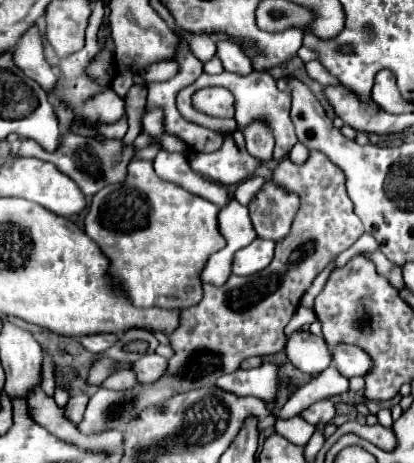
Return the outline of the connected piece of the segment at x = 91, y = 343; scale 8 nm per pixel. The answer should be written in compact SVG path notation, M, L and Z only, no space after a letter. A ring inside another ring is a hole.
M93 334L93 336L83 336L79 340L87 350L91 350L95 354L103 354L119 340L119 336L117 334Z

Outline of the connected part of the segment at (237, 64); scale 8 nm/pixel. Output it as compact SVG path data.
M219 40L217 42L217 56L223 62L223 68L229 72L237 72L237 74L249 74L251 68L251 60L247 56L243 56L243 52L239 50L239 46L235 42L229 40Z

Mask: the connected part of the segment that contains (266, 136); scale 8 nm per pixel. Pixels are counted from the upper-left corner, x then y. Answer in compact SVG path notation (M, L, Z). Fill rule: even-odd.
M261 120L253 122L243 130L247 150L253 158L257 158L261 164L269 162L273 158L275 140L271 129Z

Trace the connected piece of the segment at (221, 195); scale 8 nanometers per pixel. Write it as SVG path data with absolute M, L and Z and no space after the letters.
M161 150L155 158L155 172L159 178L173 182L213 204L217 204L219 208L227 202L231 202L231 196L227 192L227 186L211 182L207 178L203 178L201 174L193 172L189 166L189 158L181 152L167 152Z

